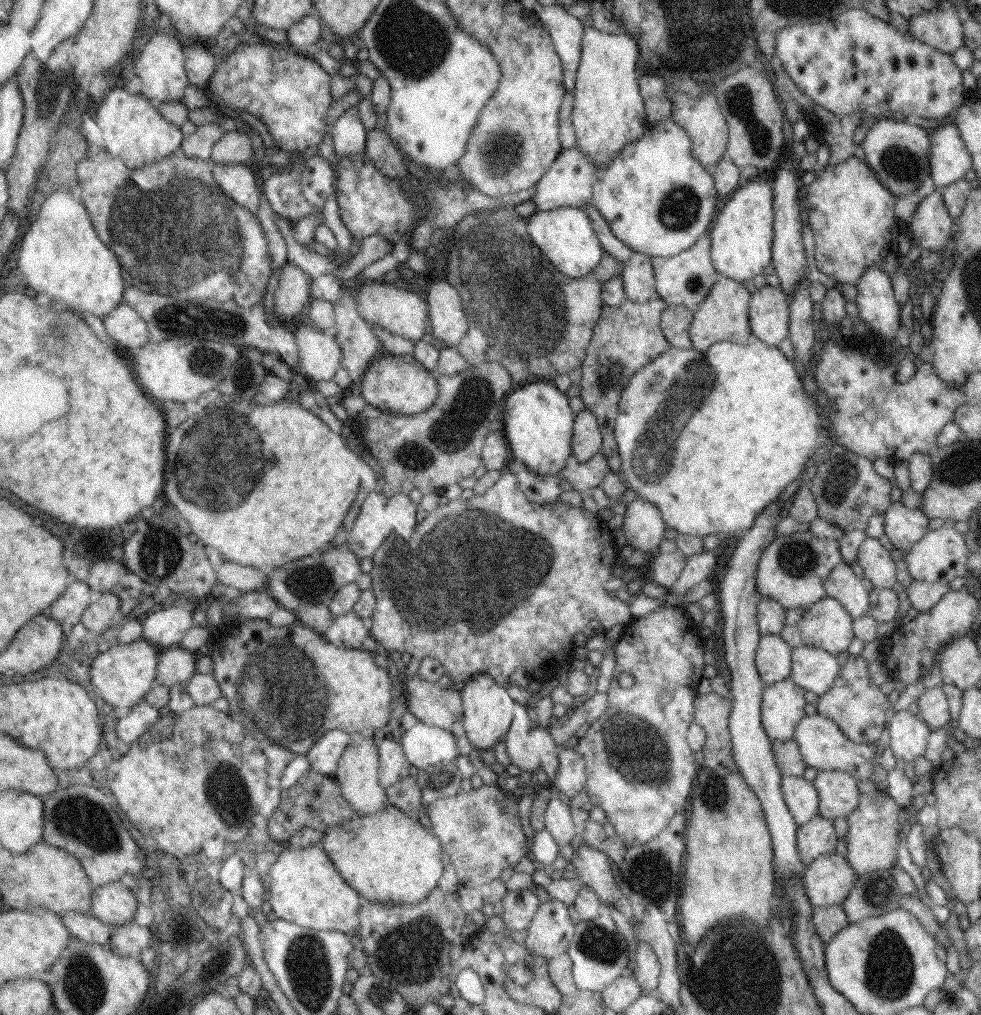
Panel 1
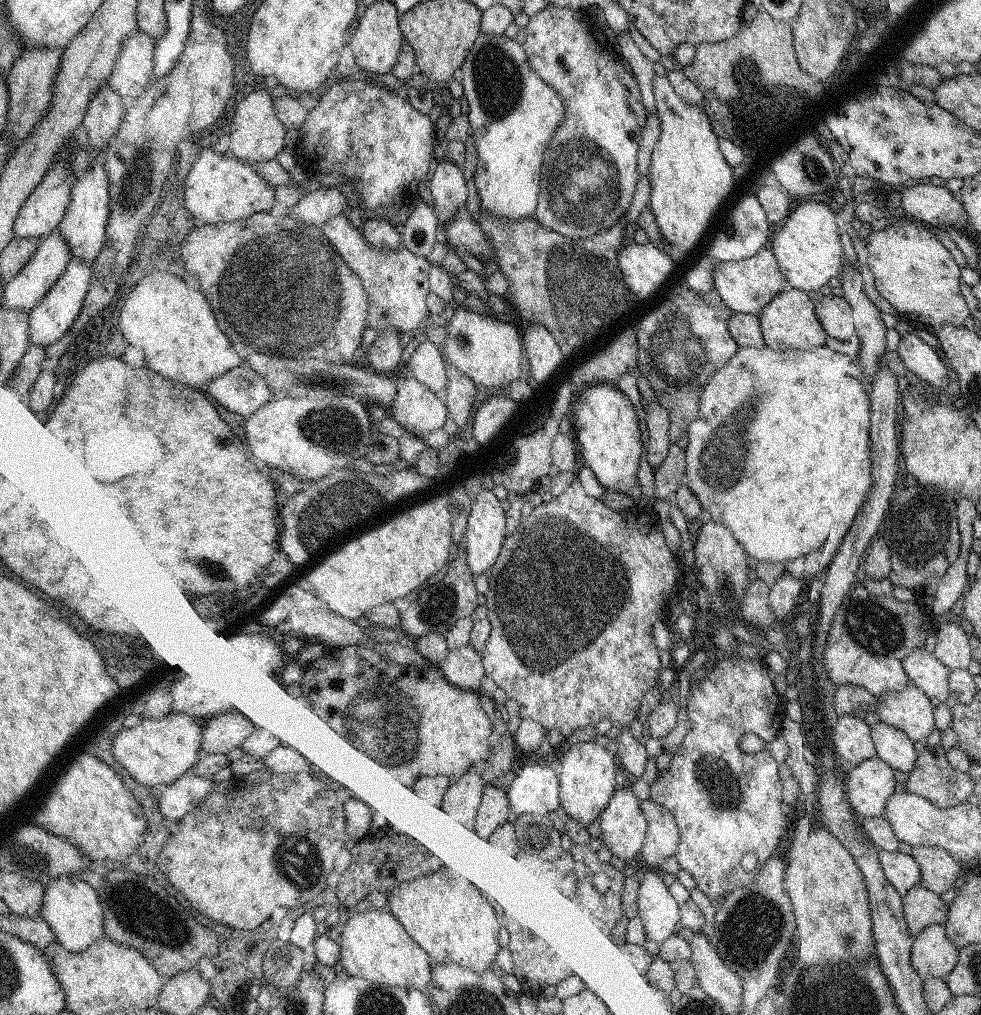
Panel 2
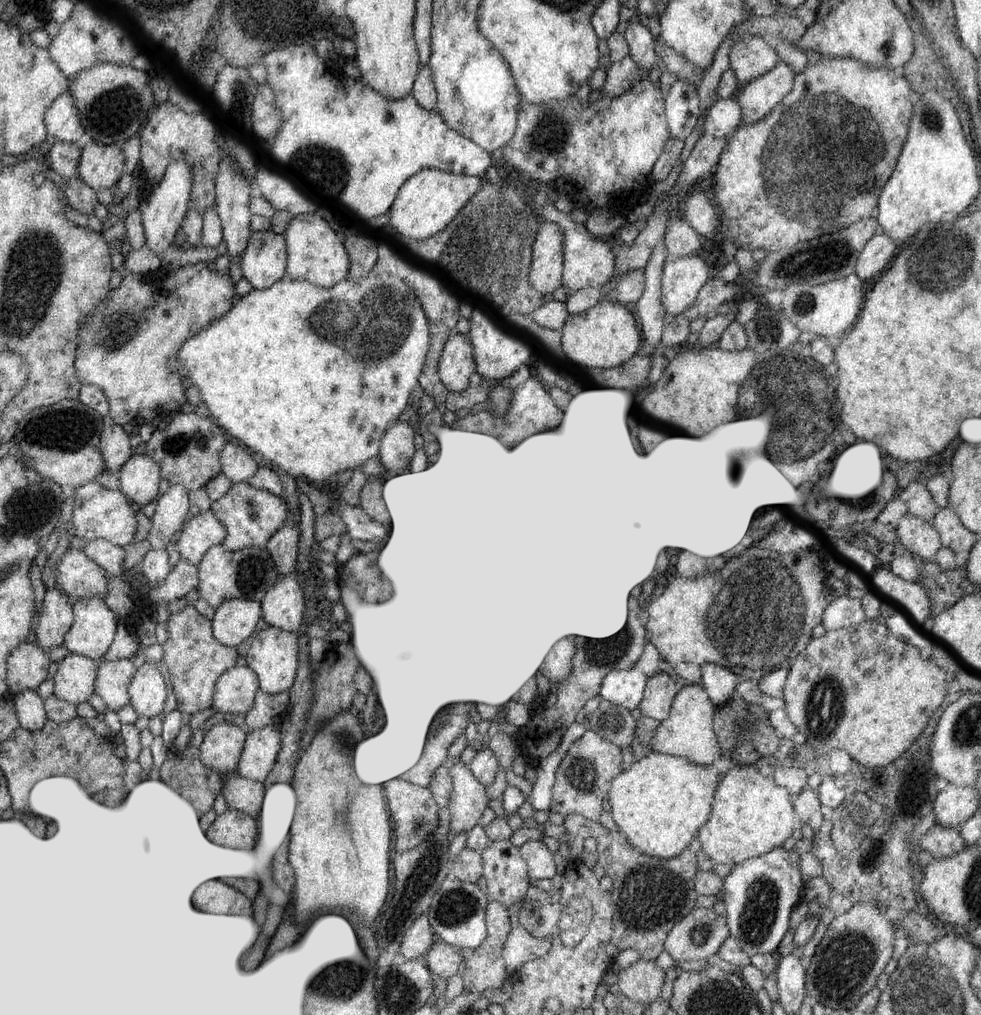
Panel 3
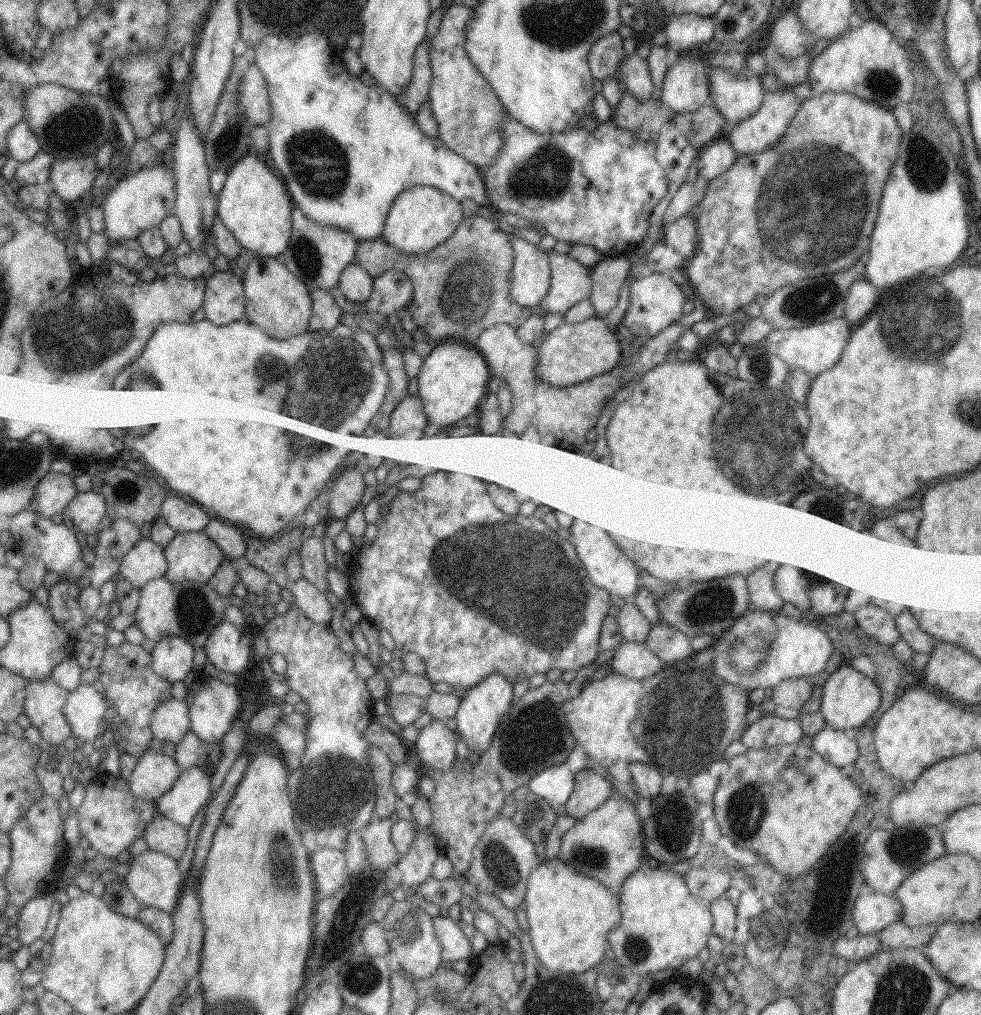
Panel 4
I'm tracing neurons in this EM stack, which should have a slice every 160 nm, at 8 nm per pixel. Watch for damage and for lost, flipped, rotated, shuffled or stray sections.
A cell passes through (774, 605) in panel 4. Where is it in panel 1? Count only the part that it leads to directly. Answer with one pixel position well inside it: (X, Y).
(243, 578)

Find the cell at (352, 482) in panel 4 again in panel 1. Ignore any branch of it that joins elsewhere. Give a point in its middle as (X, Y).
(643, 531)

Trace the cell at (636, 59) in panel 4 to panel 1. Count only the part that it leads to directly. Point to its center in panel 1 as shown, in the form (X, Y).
(348, 136)

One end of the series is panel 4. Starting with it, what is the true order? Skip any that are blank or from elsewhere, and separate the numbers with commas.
4, 3, 1, 2

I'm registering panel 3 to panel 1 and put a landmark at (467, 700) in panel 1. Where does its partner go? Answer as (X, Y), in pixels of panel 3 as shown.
(574, 645)

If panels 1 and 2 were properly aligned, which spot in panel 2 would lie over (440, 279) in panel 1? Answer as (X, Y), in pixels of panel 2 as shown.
(535, 316)

